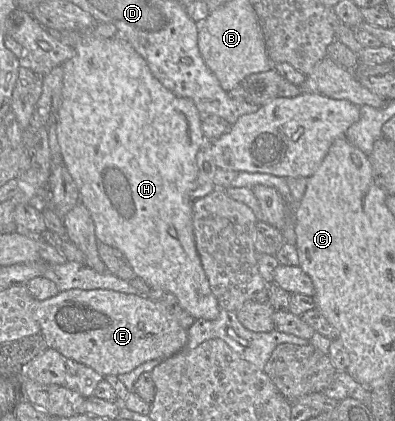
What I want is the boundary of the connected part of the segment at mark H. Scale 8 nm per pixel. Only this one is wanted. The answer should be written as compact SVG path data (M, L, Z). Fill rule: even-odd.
M82 34L74 48L75 54L61 66L63 69L63 88L61 104L56 121L57 140L60 146L63 162L76 183L80 194L80 203L89 211L95 227L97 240L120 250L127 258L135 274L149 287L160 289L173 294L180 307L191 315L194 320L214 320L218 317L220 307L211 291L208 279L198 255L192 225L192 204L190 197L192 185L197 177L196 155L205 145L206 140L202 132L201 116L192 100L177 97L166 89L151 73L146 61L123 38L95 37Z

